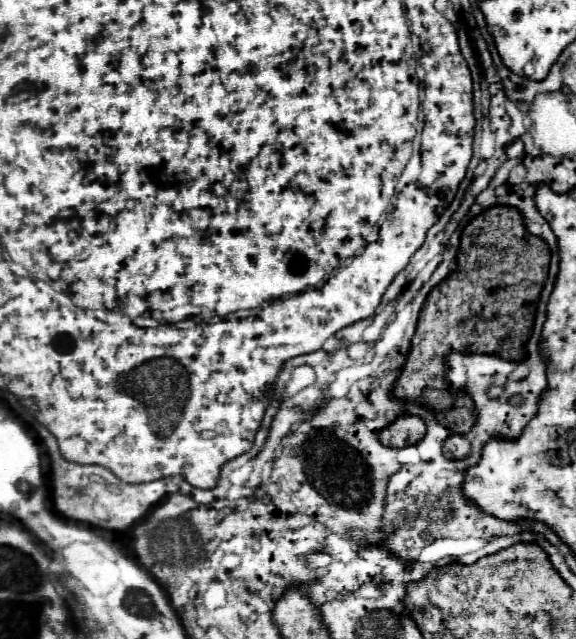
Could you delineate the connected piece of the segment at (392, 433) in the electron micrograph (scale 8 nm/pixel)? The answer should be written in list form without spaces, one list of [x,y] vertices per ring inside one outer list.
[[[404,413],[380,431],[380,443],[386,447],[408,447],[416,445],[424,435],[426,435],[424,421],[420,417]]]

